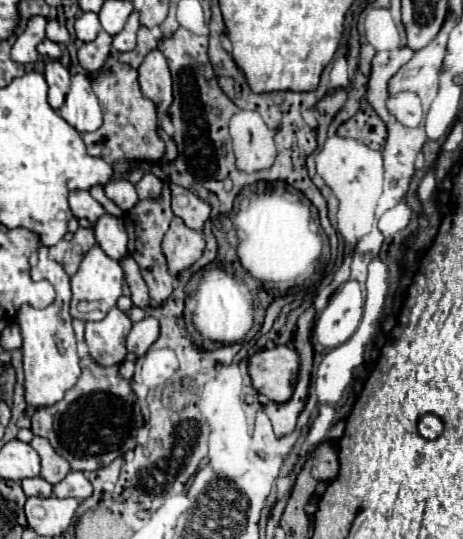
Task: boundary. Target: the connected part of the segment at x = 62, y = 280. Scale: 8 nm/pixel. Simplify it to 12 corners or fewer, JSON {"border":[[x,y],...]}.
{"border":[[38,248],[56,300],[22,306],[24,398],[52,406],[80,378],[70,278]]}

